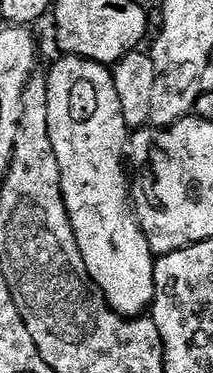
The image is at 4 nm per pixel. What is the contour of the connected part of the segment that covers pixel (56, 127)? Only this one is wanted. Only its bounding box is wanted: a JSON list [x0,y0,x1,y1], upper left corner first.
[46,59,158,319]

